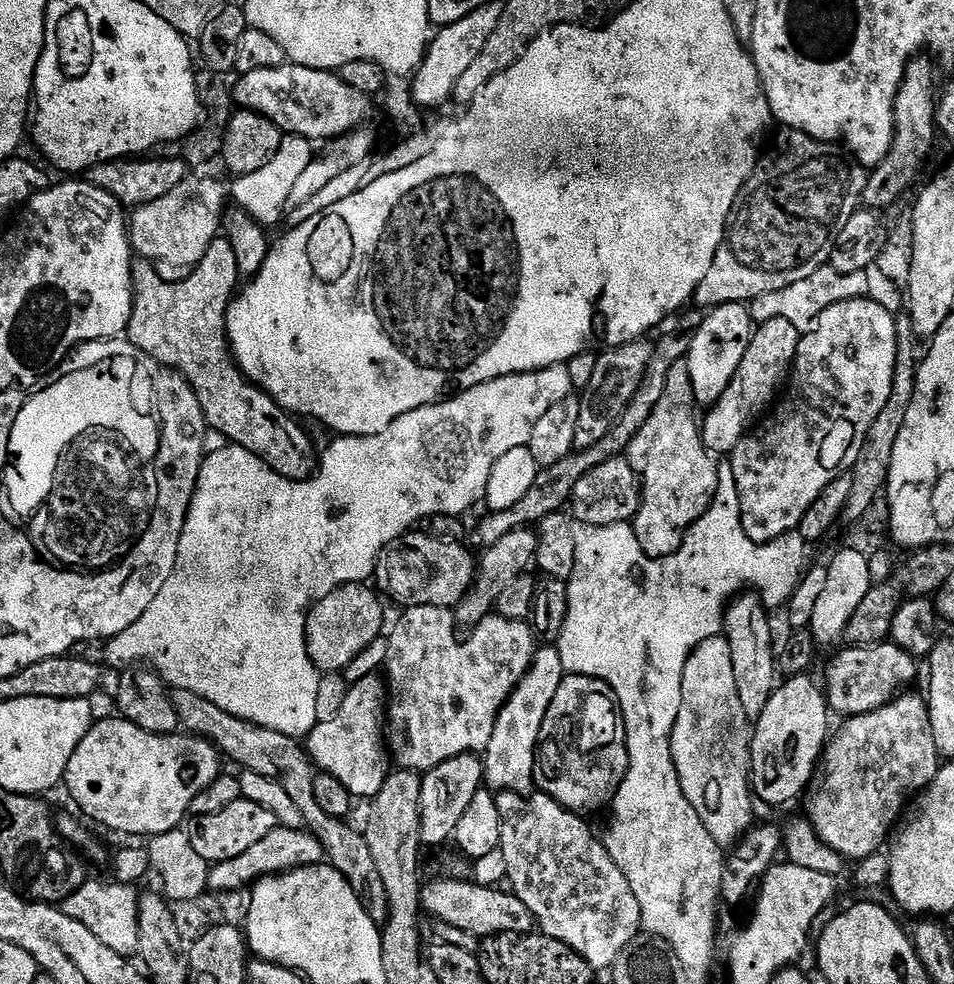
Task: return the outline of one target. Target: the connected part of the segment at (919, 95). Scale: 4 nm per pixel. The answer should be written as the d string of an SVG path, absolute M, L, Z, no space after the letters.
M928 54L913 56L908 62L904 71L904 80L900 83L894 102L894 138L890 146L890 154L886 154L886 158L877 168L871 169L864 187L862 204L865 209L892 208L912 187L915 189L916 179L919 178L920 171L923 170L936 140L938 144L936 131L938 90L936 92L935 63L937 64L937 61Z

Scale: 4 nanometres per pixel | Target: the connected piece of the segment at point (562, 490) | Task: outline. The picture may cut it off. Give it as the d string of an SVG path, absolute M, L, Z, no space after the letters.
M700 310L691 311L685 311L679 317L681 318L680 324L684 328L678 329L677 332L668 332L660 341L658 339L655 341L650 366L642 378L642 386L638 386L630 406L626 406L622 418L618 418L610 434L604 435L599 442L594 442L594 446L573 450L566 458L562 458L562 462L554 462L554 466L539 469L534 478L534 486L530 486L530 491L518 501L517 505L510 506L510 510L484 514L480 525L472 532L472 540L477 544L477 549L483 550L494 546L494 542L502 539L502 534L510 534L510 530L539 525L542 518L561 511L571 501L574 486L578 486L578 482L582 482L582 478L586 478L586 474L590 474L594 466L602 466L602 462L621 459L627 453L630 442L638 434L638 430L646 426L650 414L654 414L654 406L658 406L659 400L662 399L662 390L666 390L670 370L687 357L688 348L692 344L693 330L702 326L705 313Z

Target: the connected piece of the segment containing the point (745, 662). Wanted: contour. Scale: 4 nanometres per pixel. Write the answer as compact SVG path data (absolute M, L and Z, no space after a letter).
M741 594L729 603L724 613L724 631L730 654L734 658L734 682L738 686L738 698L749 721L756 721L766 710L772 693L778 687L778 656L772 652L772 624L768 621L769 609L760 601L759 595Z

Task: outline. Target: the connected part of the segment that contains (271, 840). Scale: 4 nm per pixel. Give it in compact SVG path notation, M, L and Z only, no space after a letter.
M277 826L262 838L250 850L238 854L238 858L230 858L221 864L213 864L208 870L208 888L213 893L236 892L247 889L266 876L279 876L281 872L292 872L296 868L309 868L315 864L323 864L326 853L317 836L304 828L282 828Z

